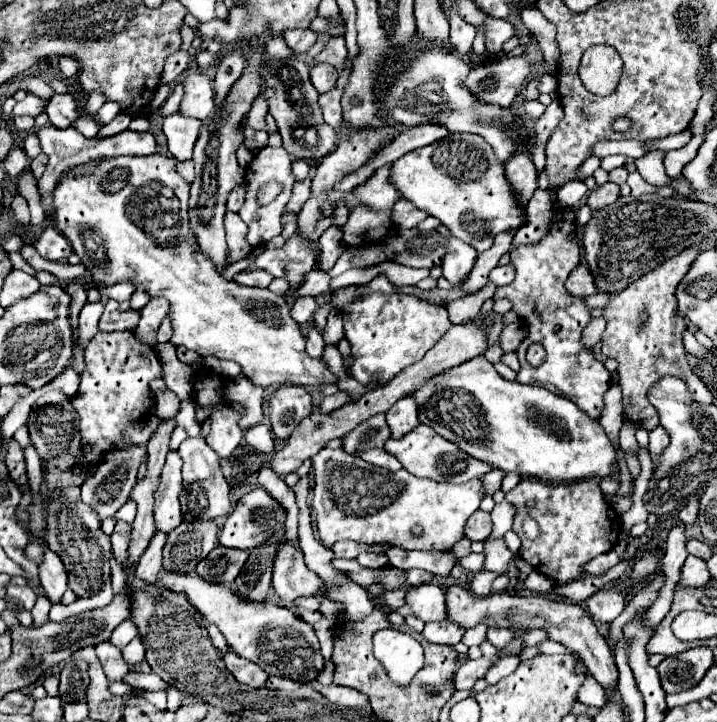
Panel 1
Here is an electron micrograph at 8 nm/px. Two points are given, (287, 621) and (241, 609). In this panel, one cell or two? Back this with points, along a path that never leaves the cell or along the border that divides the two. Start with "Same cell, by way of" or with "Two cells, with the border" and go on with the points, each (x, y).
Same cell, by way of (264, 618)

